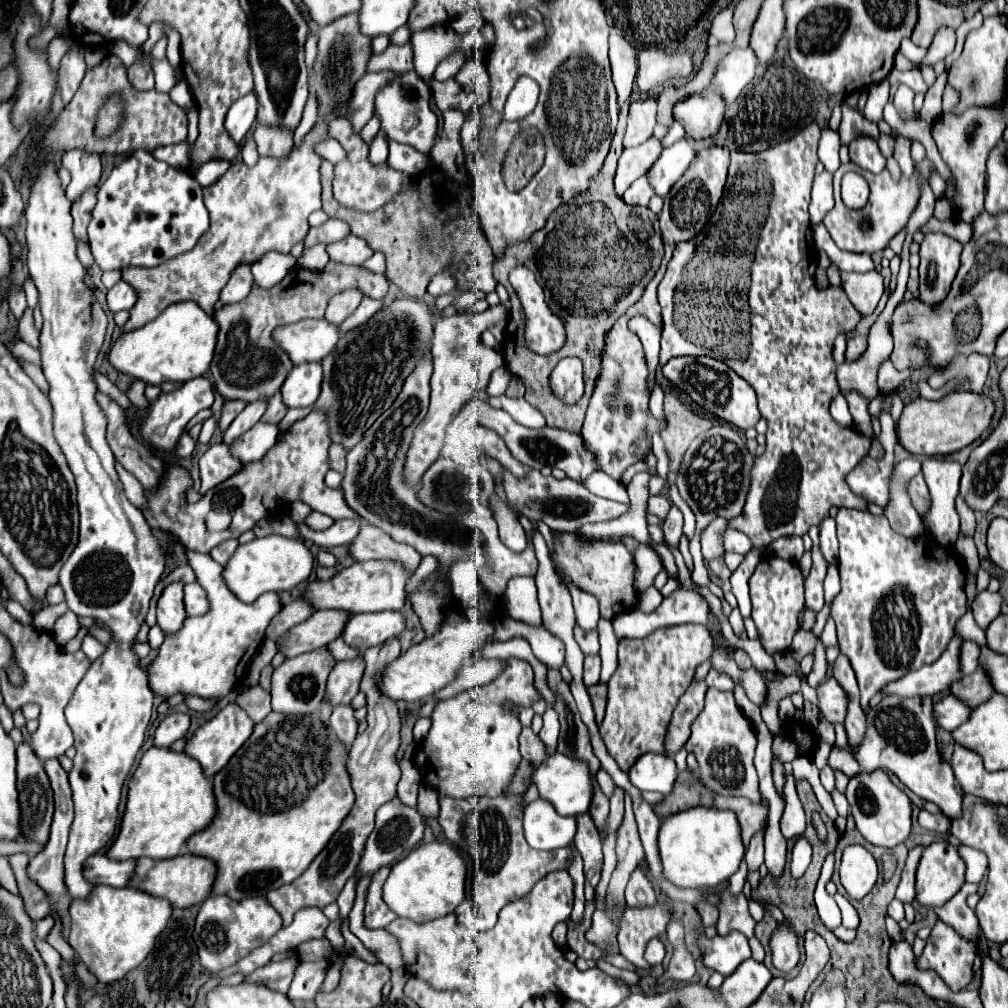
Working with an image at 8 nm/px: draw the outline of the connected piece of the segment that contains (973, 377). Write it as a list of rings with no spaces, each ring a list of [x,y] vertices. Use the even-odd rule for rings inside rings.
[[[970,355],[970,357],[956,357],[944,371],[940,371],[938,375],[934,373],[928,379],[928,385],[932,389],[940,389],[948,379],[952,377],[968,377],[970,383],[964,383],[960,389],[962,391],[974,391],[974,393],[982,393],[982,385],[986,381],[988,375],[988,367],[990,367],[990,359],[982,357],[982,355]]]

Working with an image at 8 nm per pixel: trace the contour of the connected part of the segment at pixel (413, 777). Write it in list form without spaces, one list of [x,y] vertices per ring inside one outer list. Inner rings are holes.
[[[404,757],[400,761],[400,769],[402,769],[402,777],[398,781],[398,797],[404,805],[416,807],[418,801],[418,787],[422,783],[422,777],[416,769],[416,765],[412,763],[412,757]]]

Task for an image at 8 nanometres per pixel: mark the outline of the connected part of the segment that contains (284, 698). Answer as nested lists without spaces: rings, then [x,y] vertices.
[[[326,647],[316,649],[312,653],[302,653],[298,657],[286,659],[280,667],[274,669],[272,673],[272,709],[288,715],[298,715],[298,713],[314,713],[320,709],[320,703],[324,699],[324,689],[326,689],[326,679],[334,667],[332,655],[326,651]]]

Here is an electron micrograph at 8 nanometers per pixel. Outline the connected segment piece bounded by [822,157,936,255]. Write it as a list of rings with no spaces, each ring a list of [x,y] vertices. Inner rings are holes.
[[[926,157],[926,159],[922,159],[920,163],[914,165],[914,173],[912,173],[910,177],[900,175],[900,179],[892,179],[892,175],[890,175],[888,169],[884,169],[884,171],[878,173],[878,175],[868,173],[868,171],[864,171],[864,169],[858,171],[858,169],[860,169],[860,167],[858,167],[856,163],[850,161],[850,163],[840,165],[840,169],[834,173],[834,199],[836,199],[836,205],[834,205],[832,211],[826,213],[826,217],[824,217],[822,223],[826,225],[828,233],[832,235],[834,243],[836,243],[840,249],[852,251],[852,253],[868,253],[868,255],[872,255],[872,253],[882,251],[882,249],[890,243],[890,239],[892,239],[896,233],[900,233],[902,229],[906,229],[906,223],[908,223],[910,215],[914,213],[914,209],[916,209],[916,205],[918,205],[918,201],[920,201],[920,195],[922,195],[922,181],[928,181],[930,175],[936,171],[936,167],[934,167],[934,163]],[[846,171],[858,171],[858,173],[868,181],[868,185],[870,185],[870,199],[868,199],[868,203],[866,203],[864,209],[848,209],[848,207],[844,205],[842,197],[840,197],[840,179],[842,179],[842,175],[844,175]]]

